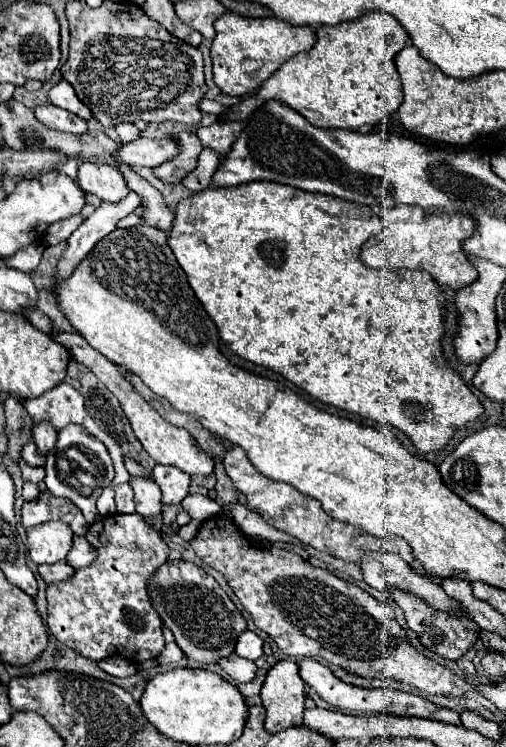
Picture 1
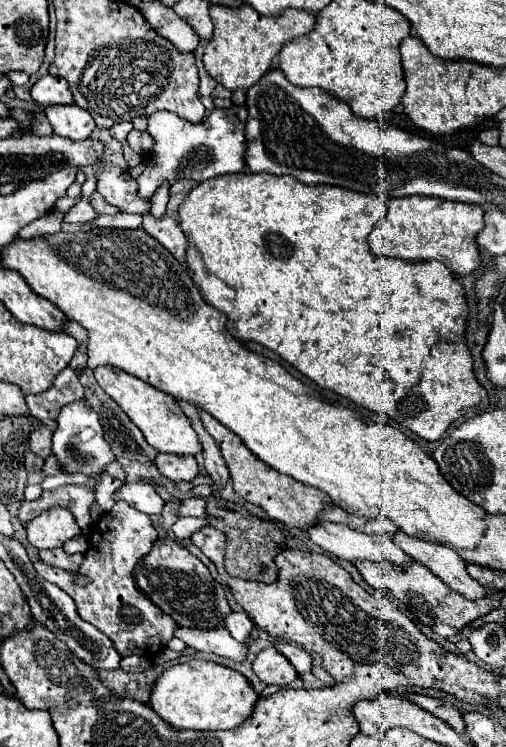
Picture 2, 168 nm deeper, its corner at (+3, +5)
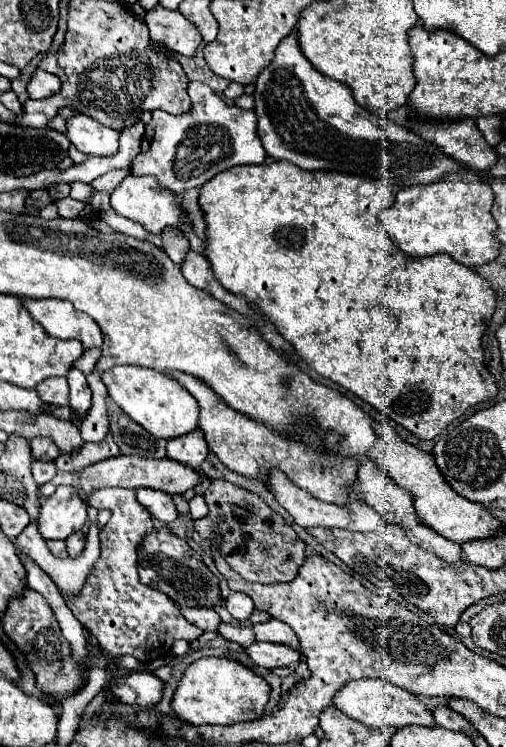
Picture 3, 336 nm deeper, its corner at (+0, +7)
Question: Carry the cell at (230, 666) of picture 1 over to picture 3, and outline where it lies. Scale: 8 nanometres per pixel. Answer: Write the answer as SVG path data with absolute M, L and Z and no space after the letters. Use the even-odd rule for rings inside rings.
M190 607L190 609L182 609L182 615L196 627L204 629L204 631L216 631L220 625L220 615L214 609L198 609L198 607Z

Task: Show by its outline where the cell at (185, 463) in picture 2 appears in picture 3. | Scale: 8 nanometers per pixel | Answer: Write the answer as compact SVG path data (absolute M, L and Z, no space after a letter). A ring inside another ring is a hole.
M194 429L194 433L188 433L188 437L174 437L174 441L168 441L168 457L176 459L184 465L190 465L198 469L202 461L208 457L210 449L206 445L202 429Z

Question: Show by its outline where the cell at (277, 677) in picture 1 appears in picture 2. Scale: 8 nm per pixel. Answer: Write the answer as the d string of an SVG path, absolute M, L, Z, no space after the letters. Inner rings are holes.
M273 647L257 655L253 663L253 671L265 685L287 687L297 679L297 671L291 667L291 663L287 663L287 659Z

